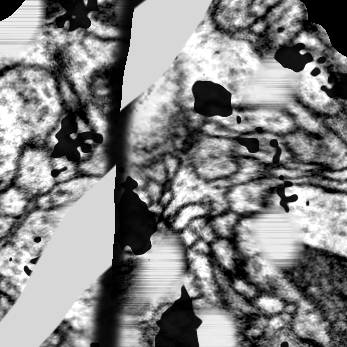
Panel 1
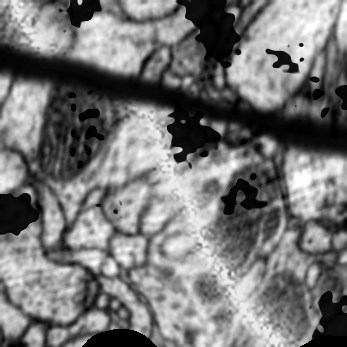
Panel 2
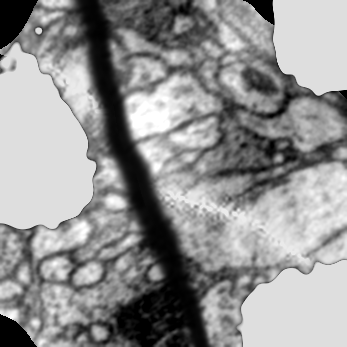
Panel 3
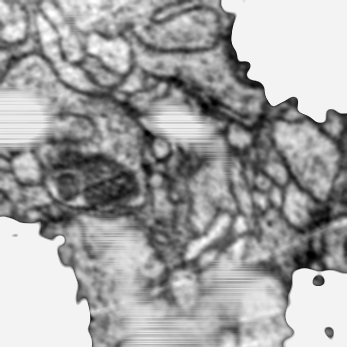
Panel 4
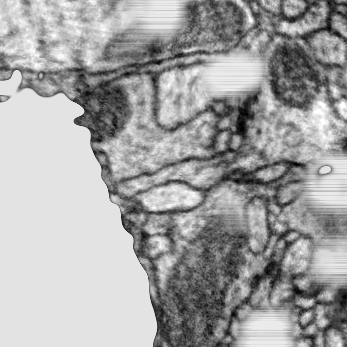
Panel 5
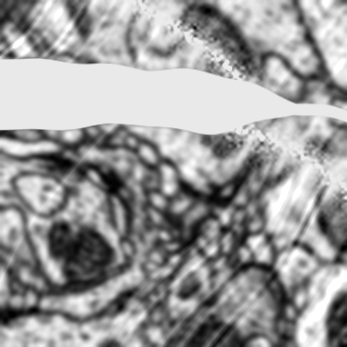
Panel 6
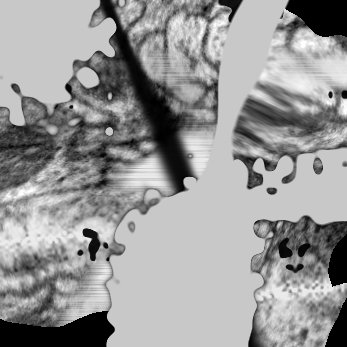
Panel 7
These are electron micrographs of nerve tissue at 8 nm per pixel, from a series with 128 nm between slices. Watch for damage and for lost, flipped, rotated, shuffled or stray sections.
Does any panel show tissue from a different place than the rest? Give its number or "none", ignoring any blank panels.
5

